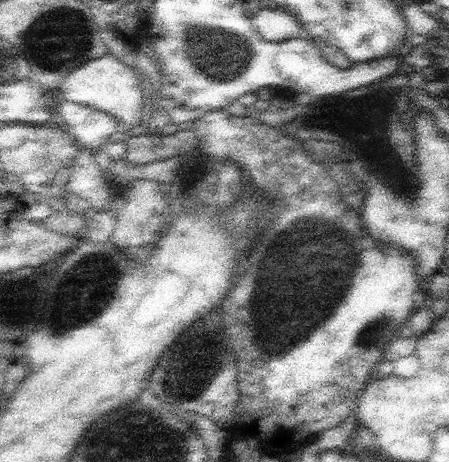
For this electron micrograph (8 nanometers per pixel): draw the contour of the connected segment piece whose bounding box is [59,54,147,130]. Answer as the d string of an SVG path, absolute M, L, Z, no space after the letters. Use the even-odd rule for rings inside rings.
M105 54L101 58L95 58L91 62L85 62L79 68L75 68L73 72L69 72L61 80L59 90L63 92L63 98L65 100L79 102L79 104L85 104L85 106L103 110L109 116L117 118L121 130L131 130L133 126L139 126L143 98L147 96L147 92L141 88L139 76L133 74L131 66L123 64L119 58L115 58L111 54Z

